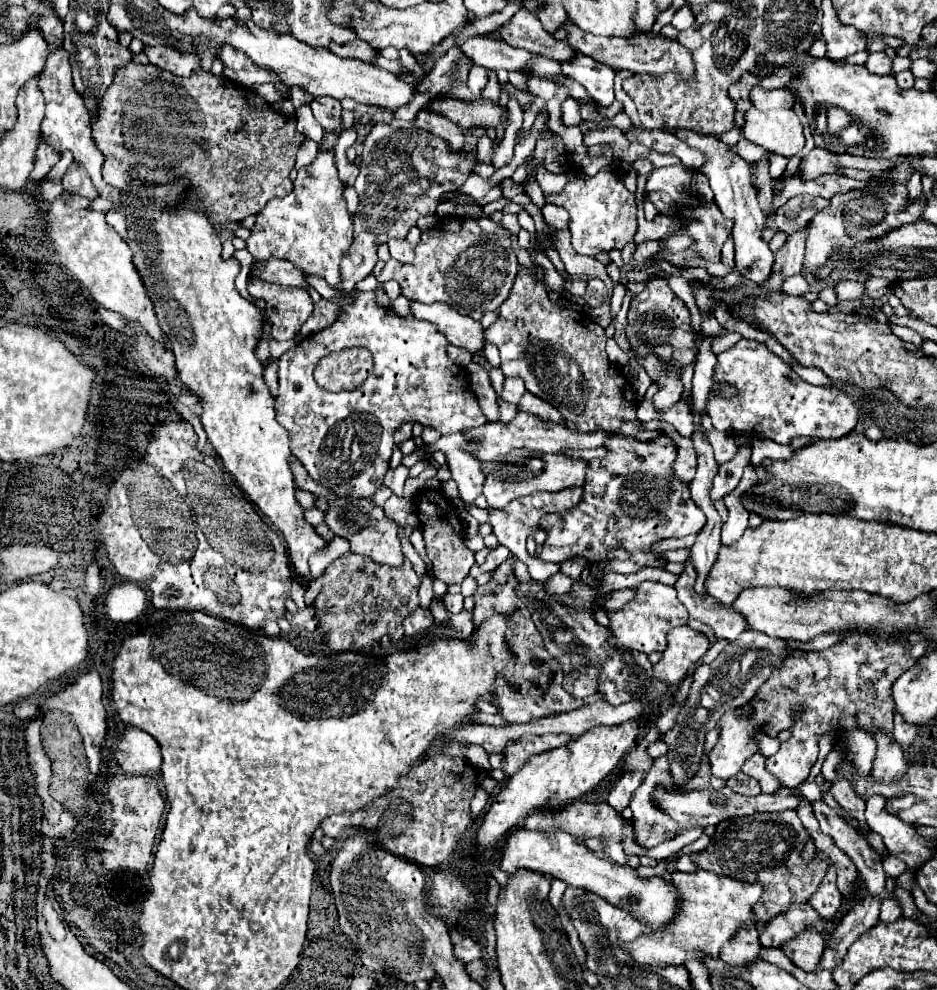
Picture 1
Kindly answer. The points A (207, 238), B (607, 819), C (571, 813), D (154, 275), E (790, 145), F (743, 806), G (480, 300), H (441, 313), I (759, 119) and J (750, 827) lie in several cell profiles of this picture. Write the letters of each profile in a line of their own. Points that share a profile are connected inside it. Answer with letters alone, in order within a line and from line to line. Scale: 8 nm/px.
A D
B C
E I
F
G
H
J

